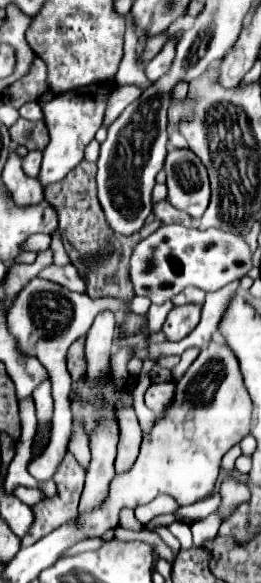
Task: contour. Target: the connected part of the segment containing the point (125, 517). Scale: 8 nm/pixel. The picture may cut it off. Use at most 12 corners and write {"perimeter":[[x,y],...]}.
{"perimeter":[[128,508],[120,512],[120,526],[130,530],[144,530]]}

